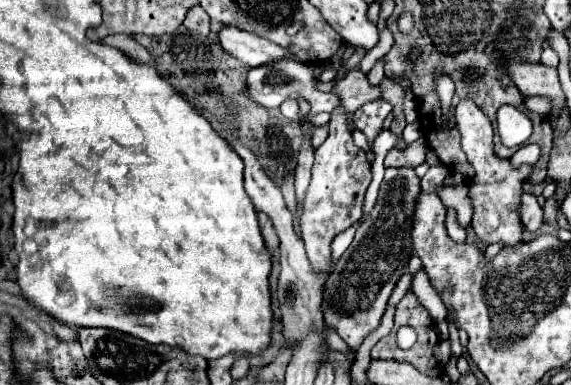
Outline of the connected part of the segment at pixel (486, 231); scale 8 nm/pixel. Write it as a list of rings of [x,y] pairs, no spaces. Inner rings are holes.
[[[461,100],[455,106],[455,124],[457,130],[461,132],[461,146],[467,154],[467,160],[475,168],[475,176],[469,180],[469,200],[473,204],[473,220],[471,228],[475,230],[477,238],[489,246],[489,244],[503,244],[507,246],[517,246],[523,240],[523,222],[519,214],[521,206],[521,194],[523,194],[523,184],[527,176],[531,174],[533,166],[523,164],[519,168],[511,166],[511,160],[503,160],[493,154],[493,128],[489,118],[471,102],[471,100]]]

